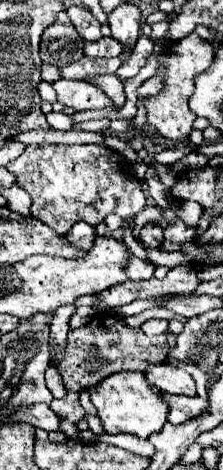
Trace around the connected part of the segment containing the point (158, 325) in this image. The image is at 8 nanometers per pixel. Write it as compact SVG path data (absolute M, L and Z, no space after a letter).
M151 319L142 324L141 330L149 336L159 335L168 331L168 323L164 319Z

